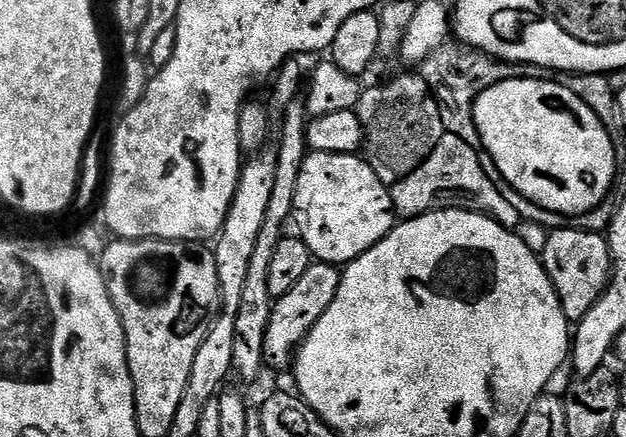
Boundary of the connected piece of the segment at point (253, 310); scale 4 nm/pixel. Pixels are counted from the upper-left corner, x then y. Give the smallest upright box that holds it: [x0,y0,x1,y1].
[233,102,309,380]

